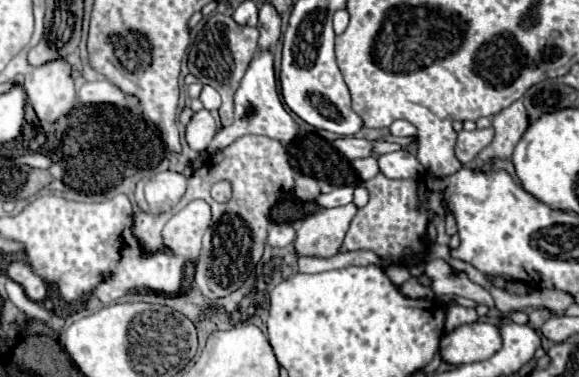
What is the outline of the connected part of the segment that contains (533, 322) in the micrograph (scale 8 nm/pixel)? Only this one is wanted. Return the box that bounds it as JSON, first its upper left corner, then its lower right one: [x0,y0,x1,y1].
[529,309,553,329]

